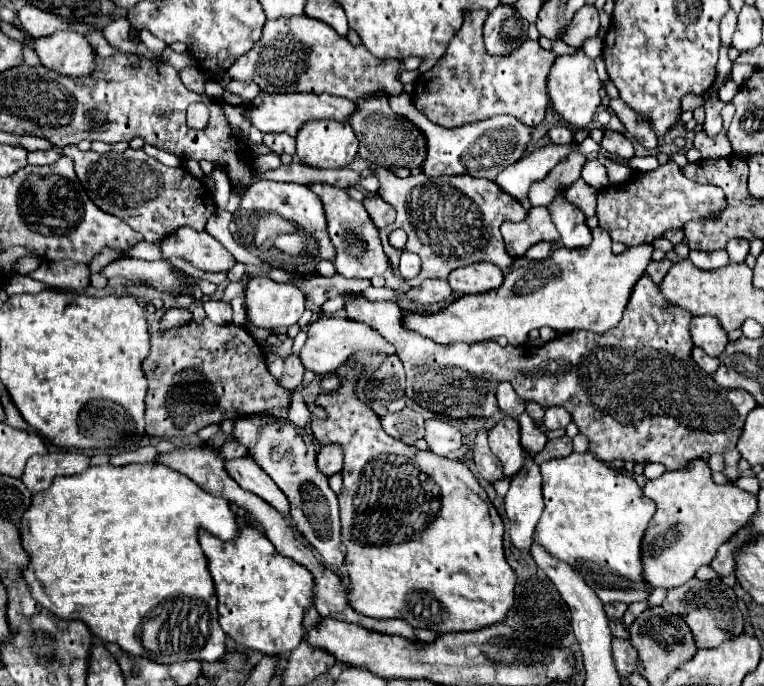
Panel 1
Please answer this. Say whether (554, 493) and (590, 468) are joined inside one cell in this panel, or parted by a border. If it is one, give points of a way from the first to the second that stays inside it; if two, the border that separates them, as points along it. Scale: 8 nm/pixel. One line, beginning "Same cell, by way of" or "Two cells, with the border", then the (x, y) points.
Same cell, by way of (574, 496)

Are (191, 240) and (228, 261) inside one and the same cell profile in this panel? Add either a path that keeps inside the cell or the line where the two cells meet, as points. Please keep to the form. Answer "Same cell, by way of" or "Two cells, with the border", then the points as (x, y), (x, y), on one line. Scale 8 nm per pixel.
Same cell, by way of (204, 259)

